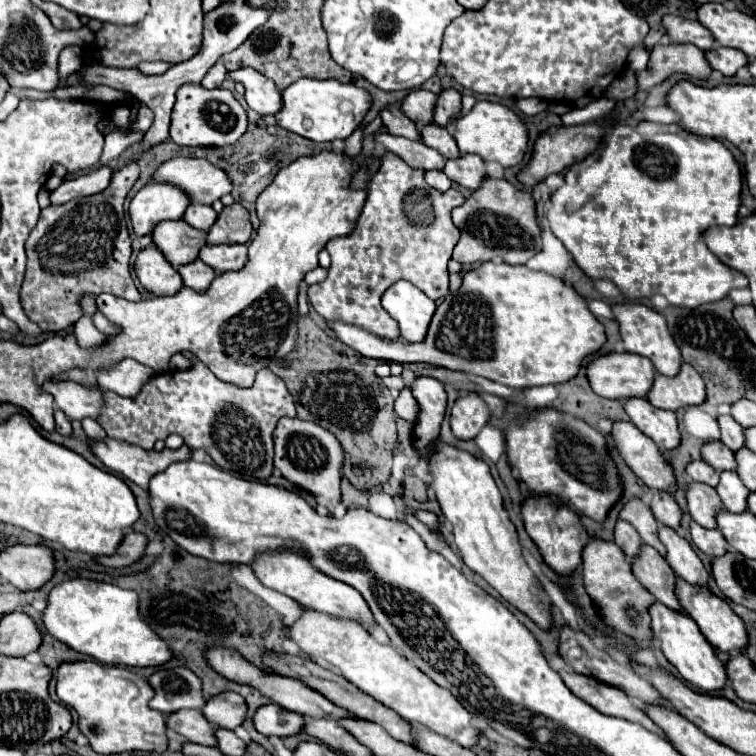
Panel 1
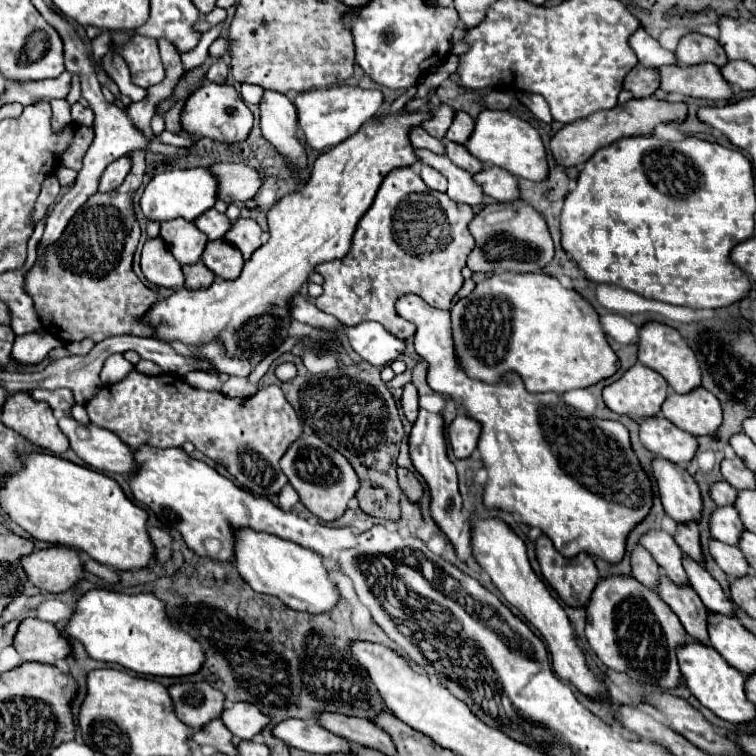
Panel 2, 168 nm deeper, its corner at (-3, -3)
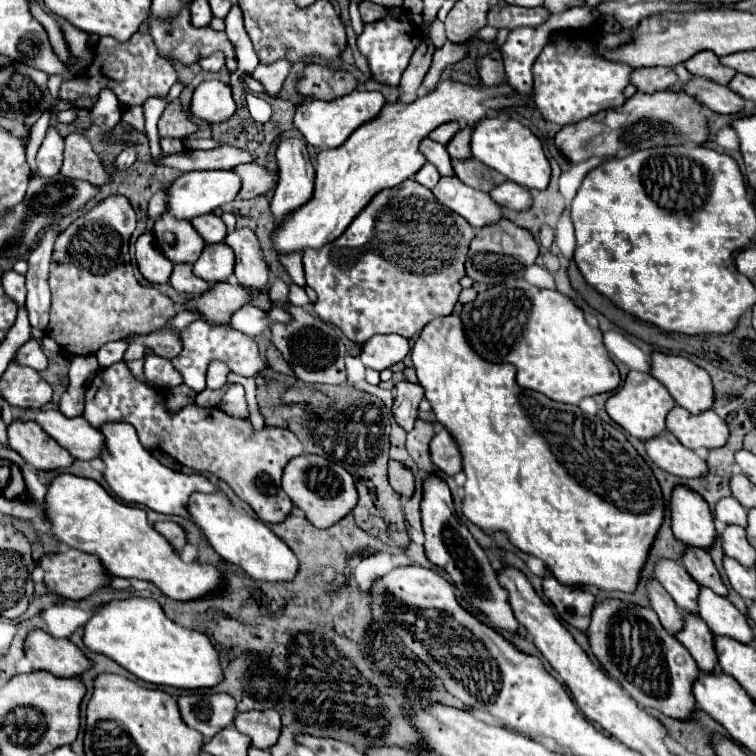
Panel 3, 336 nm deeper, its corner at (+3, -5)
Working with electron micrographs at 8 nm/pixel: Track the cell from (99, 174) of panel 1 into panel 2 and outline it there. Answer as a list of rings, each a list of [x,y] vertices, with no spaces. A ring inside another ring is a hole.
[[[123,155],[123,157],[119,157],[117,161],[113,161],[113,163],[103,171],[103,175],[101,175],[99,191],[107,193],[107,191],[117,189],[117,187],[125,181],[129,169],[131,169],[131,159],[129,159],[129,155]]]

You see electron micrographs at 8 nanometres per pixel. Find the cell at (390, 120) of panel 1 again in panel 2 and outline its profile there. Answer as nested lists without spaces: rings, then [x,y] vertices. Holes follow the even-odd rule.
[[[415,127],[409,137],[411,137],[411,143],[415,149],[427,149],[427,151],[433,151],[437,155],[445,155],[443,143],[439,139],[431,137],[423,127]]]

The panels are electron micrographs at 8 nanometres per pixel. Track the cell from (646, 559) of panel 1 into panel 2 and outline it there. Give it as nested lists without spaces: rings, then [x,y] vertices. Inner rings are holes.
[[[663,575],[661,583],[659,583],[659,597],[679,617],[687,635],[691,639],[707,645],[707,641],[709,641],[707,615],[709,615],[709,611],[705,609],[701,599],[695,595],[695,591],[689,585],[675,585]]]

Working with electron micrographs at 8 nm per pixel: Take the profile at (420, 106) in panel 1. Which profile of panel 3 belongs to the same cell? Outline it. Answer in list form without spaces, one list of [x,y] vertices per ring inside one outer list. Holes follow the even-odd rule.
[[[449,121],[449,123],[443,123],[443,125],[439,125],[437,129],[433,129],[433,131],[429,133],[429,137],[431,137],[433,141],[441,143],[441,145],[447,145],[447,141],[449,141],[459,129],[461,129],[461,125],[459,125],[457,121]]]

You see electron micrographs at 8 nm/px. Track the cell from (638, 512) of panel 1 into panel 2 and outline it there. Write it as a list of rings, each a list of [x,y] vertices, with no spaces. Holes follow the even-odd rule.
[[[649,531],[641,537],[641,545],[653,555],[657,565],[675,585],[687,585],[687,575],[681,565],[683,551],[671,535],[667,535],[665,531]]]

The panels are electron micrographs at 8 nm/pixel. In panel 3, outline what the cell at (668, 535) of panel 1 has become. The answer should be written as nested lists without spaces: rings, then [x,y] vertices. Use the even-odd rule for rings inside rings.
[[[701,587],[697,599],[699,615],[715,635],[727,635],[743,643],[751,643],[753,633],[747,617],[739,613],[725,597],[713,593],[709,587]]]

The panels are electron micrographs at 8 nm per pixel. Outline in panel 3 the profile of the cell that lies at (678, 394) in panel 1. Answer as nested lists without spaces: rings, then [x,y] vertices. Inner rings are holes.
[[[675,405],[667,415],[667,429],[693,451],[721,447],[729,437],[725,421],[713,409],[693,415],[687,409]]]

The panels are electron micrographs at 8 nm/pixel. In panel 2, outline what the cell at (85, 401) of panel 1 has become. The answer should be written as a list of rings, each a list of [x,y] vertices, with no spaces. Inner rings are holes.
[[[33,389],[29,391],[29,395],[35,399],[35,401],[45,401],[49,403],[51,409],[61,409],[65,413],[69,413],[71,405],[75,403],[73,401],[73,393],[69,389],[57,389],[57,391],[45,391],[45,389]]]

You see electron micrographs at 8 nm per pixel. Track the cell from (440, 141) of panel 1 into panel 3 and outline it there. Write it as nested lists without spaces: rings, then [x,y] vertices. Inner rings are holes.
[[[451,159],[455,175],[463,179],[463,183],[479,189],[479,191],[491,191],[495,185],[503,183],[503,175],[497,173],[495,169],[483,165],[477,159]]]

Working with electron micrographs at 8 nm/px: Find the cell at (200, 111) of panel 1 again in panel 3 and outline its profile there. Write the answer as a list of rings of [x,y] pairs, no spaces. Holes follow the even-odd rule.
[[[203,81],[191,99],[191,115],[207,123],[223,123],[235,113],[231,87],[221,81]]]

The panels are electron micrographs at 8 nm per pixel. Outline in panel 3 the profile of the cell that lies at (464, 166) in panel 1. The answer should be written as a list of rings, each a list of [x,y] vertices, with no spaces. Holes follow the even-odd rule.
[[[503,181],[501,185],[497,185],[495,189],[491,189],[489,193],[491,197],[495,197],[495,201],[499,201],[501,207],[507,209],[515,209],[515,211],[523,211],[527,207],[531,207],[531,195],[529,189],[513,183],[513,181]]]

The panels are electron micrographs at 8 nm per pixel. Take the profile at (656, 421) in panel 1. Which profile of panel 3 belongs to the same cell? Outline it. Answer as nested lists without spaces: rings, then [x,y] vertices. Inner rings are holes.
[[[669,431],[647,439],[645,451],[657,467],[661,467],[661,469],[665,469],[677,477],[685,477],[685,479],[701,477],[707,471],[705,459],[701,459],[689,447],[681,445],[677,441],[677,437]]]

